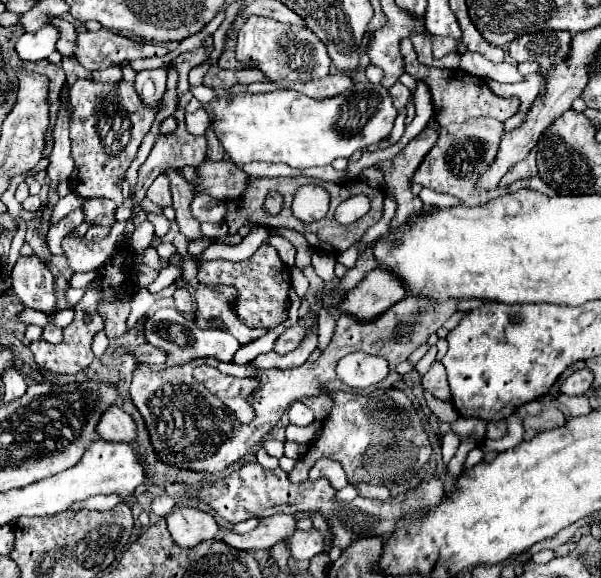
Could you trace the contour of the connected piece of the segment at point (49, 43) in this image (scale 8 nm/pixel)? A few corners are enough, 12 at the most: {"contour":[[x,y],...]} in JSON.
{"contour":[[41,26],[17,42],[21,60],[37,62],[57,50],[57,28]]}

